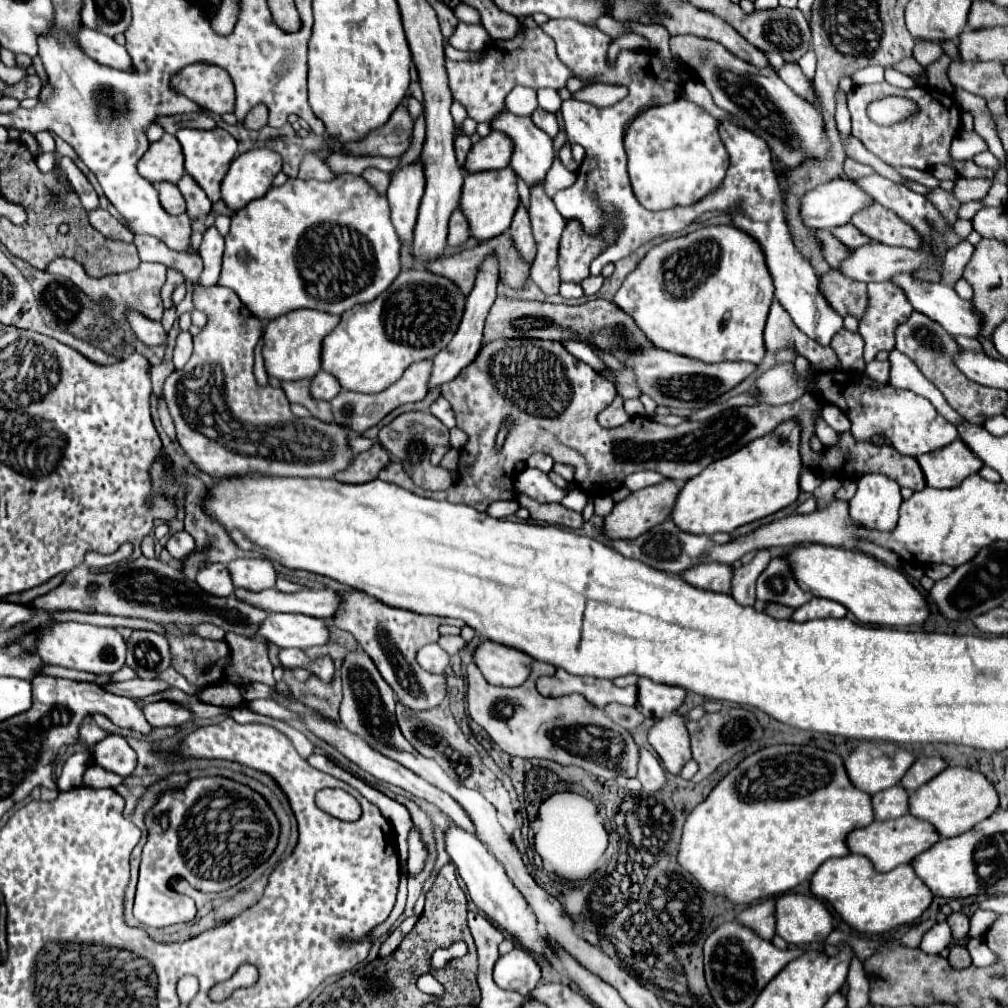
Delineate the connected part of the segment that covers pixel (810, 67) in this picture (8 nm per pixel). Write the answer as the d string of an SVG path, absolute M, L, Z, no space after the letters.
M808 51L808 53L798 61L798 65L802 67L804 75L812 79L812 77L814 77L814 69L816 69L816 55L814 55L814 51Z

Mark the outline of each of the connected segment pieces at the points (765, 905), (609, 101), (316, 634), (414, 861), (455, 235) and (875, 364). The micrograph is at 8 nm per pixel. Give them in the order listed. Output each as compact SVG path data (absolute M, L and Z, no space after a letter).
M766 899L762 903L746 907L736 915L736 921L752 929L762 939L772 939L774 937L774 899Z
M596 83L596 85L588 85L580 91L576 91L572 97L580 99L580 101L590 101L600 107L606 107L606 105L610 107L610 105L616 105L616 101L624 99L626 95L628 95L628 89L624 86Z
M270 613L260 625L260 635L278 647L308 649L326 645L330 641L328 619L314 619L312 615L288 615Z
M412 827L410 835L408 835L408 871L412 877L420 875L424 865L426 865L426 859L428 859L428 849L426 849L426 843L422 841L420 837L420 831L416 827Z
M456 209L450 217L450 231L448 231L448 245L458 247L470 237L468 233L468 221L464 215L460 215L460 209Z
M872 361L866 365L864 375L870 375L870 379L876 379L878 383L886 383L888 375L890 375L890 365L886 361Z

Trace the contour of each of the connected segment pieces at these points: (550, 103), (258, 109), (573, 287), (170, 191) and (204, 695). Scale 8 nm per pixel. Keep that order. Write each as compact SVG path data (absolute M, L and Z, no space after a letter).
M542 88L537 91L538 105L542 109L548 109L552 113L559 111L562 104L562 99L559 97L557 91L551 88Z
M256 105L242 122L245 128L256 131L262 129L266 123L268 123L268 107L262 105Z
M562 283L560 285L560 295L562 297L566 297L566 299L578 299L578 297L582 297L584 293L582 293L582 287L578 285L578 283Z
M158 183L158 193L160 193L162 207L170 215L180 215L186 211L186 201L174 183Z
M225 681L217 685L206 687L198 694L198 698L208 704L221 707L232 707L242 701L241 693L238 687Z

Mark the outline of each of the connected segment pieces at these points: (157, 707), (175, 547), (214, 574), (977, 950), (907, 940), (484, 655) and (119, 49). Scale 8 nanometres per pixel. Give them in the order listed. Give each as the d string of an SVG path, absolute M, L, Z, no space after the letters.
M174 701L152 703L144 709L144 715L152 727L178 727L194 717L186 705Z
M178 531L178 533L174 533L174 535L168 539L166 549L168 549L168 553L170 553L174 559L182 561L184 557L188 557L188 555L196 549L194 537L192 537L188 531Z
M210 563L204 569L200 569L196 575L196 583L200 585L202 591L214 597L228 597L234 593L234 585L224 563Z
M970 939L966 947L968 947L968 951L970 951L970 955L972 955L972 963L974 963L976 967L986 967L992 965L992 963L996 963L996 961L1000 961L998 955L992 953L992 951L986 947L986 943L976 943L976 945L974 945L974 939Z
M924 921L924 923L920 923L918 927L914 927L914 929L910 929L908 933L904 933L904 937L902 937L904 947L918 947L924 931L928 931L932 925L934 925L934 921Z
M480 641L472 659L484 679L498 687L518 687L524 683L532 663L532 657L526 653L494 641Z
M82 27L78 31L78 43L98 63L104 63L122 71L134 71L134 65L126 47L118 45L112 37L92 31L88 27Z

